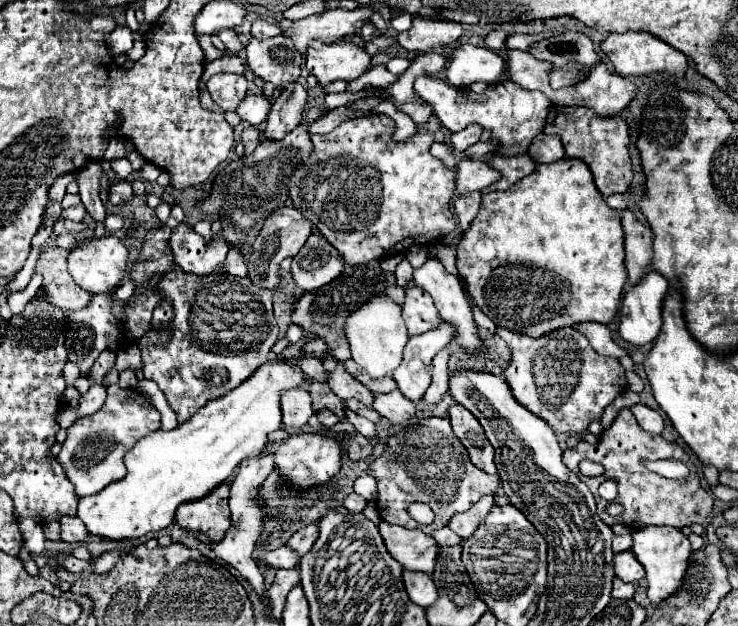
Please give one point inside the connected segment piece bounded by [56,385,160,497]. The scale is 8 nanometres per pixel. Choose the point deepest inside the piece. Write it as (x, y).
(91, 460)

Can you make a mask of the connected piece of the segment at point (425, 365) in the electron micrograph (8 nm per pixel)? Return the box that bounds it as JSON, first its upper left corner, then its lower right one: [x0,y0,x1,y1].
[394,323,454,401]

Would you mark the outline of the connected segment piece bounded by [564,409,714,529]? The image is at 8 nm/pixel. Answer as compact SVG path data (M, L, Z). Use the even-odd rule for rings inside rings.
M622 409L618 413L618 417L614 419L614 423L610 425L610 429L606 429L600 435L600 441L596 445L590 445L586 441L580 441L576 447L564 451L564 463L570 471L582 475L578 471L578 463L584 459L592 459L604 465L606 473L602 477L582 477L584 483L590 487L590 491L596 497L596 507L598 507L598 517L606 523L622 523L628 525L630 529L638 529L638 527L646 527L646 525L670 525L670 527L690 527L692 523L700 523L704 525L710 519L712 513L712 505L714 505L714 497L712 493L708 493L706 489L702 489L698 473L694 463L690 461L690 457L682 451L680 445L666 441L660 435L660 441L654 441L654 435L646 433L644 429L640 429L640 425L636 423L634 415L630 409ZM656 459L680 459L690 467L690 475L686 477L684 485L680 481L674 479L666 479L660 477L656 473L650 473L642 461L656 461ZM602 481L616 481L618 483L618 497L614 499L616 503L620 503L624 507L624 513L620 517L612 517L604 513L604 499L600 499L598 495L598 487Z

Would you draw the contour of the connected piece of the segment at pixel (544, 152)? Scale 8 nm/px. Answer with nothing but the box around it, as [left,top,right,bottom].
[528,133,564,163]

